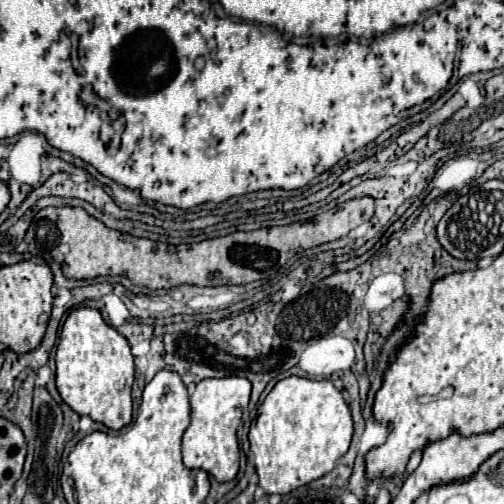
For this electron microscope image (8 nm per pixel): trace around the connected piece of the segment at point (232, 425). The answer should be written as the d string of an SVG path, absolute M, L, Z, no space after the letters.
M244 377L202 379L190 397L192 421L182 437L182 461L188 469L202 469L216 477L216 481L232 481L238 473L240 449L236 429L242 419L242 411L250 401L250 381Z

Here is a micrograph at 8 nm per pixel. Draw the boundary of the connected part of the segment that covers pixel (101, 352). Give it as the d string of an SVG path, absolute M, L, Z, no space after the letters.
M72 309L56 347L56 387L64 403L78 415L88 415L110 429L122 429L132 421L132 381L134 361L128 341L102 319L98 309Z

